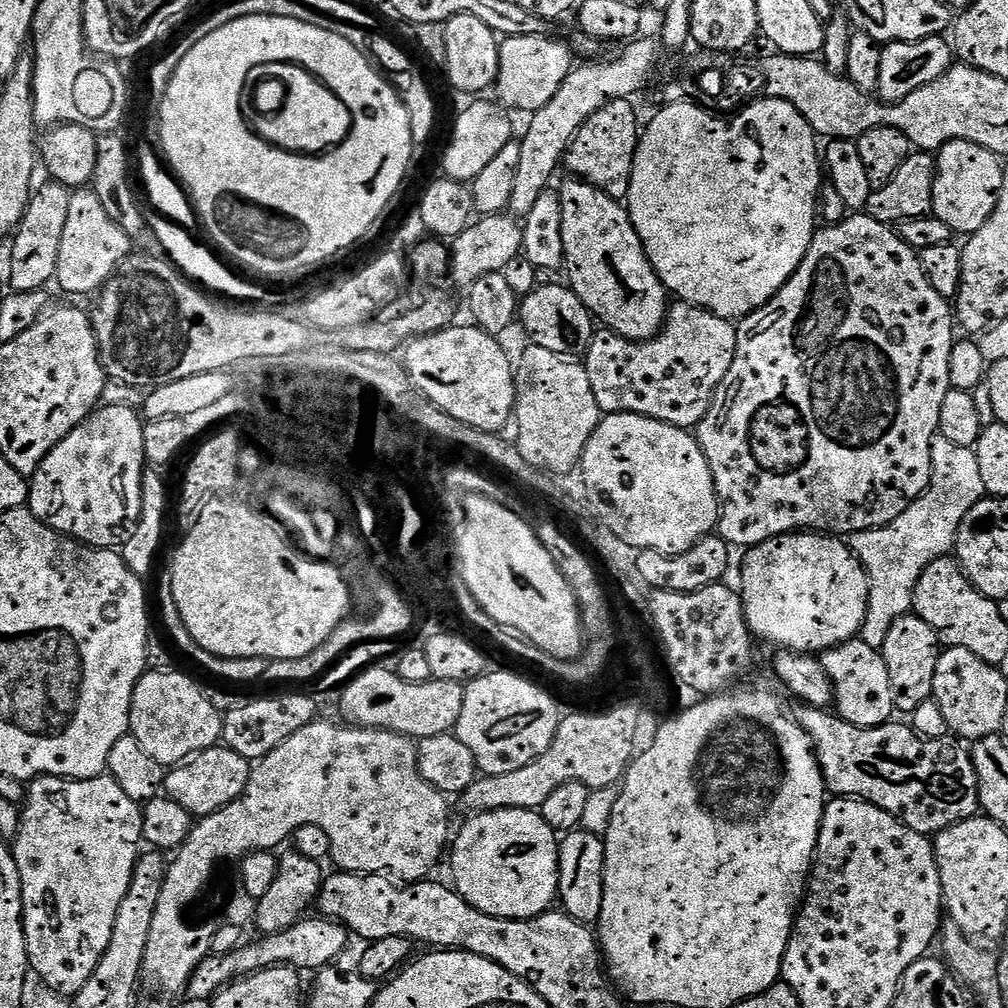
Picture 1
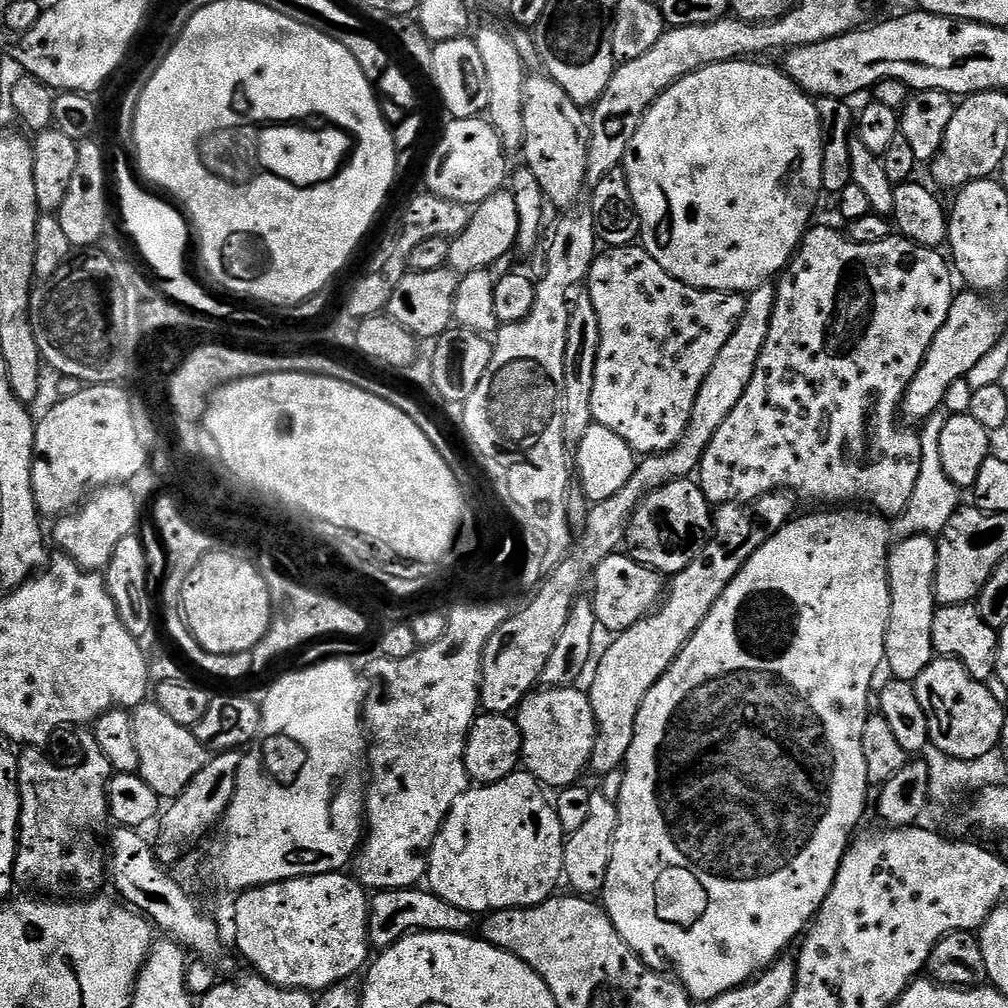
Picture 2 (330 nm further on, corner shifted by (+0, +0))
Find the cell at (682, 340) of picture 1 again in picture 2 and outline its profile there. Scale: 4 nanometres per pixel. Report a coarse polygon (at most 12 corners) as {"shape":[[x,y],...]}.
{"shape":[[608,248],[590,410],[641,457],[684,437],[744,313]]}

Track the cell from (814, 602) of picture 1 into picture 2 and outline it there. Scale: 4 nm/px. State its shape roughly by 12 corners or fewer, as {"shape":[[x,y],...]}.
{"shape":[[797,515],[646,694],[602,907],[693,1001],[868,804],[890,524]]}

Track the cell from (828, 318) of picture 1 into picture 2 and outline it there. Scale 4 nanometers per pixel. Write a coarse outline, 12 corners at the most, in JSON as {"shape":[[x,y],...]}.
{"shape":[[809,227],[698,469],[895,518],[943,251]]}

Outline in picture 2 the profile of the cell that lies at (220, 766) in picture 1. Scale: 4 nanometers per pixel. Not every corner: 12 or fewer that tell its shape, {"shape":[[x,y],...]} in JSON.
{"shape":[[155,702],[131,709],[138,775],[175,798],[210,759]]}

